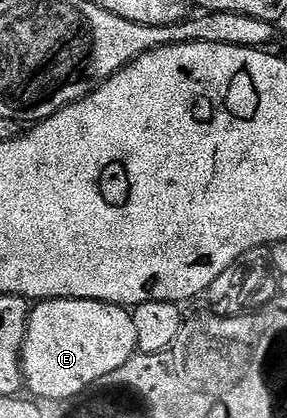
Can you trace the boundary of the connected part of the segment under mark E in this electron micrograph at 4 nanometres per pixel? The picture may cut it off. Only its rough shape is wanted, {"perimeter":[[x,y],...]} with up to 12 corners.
{"perimeter":[[32,305],[21,371],[38,401],[88,393],[137,352],[130,309]]}

